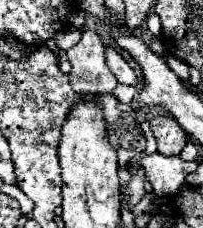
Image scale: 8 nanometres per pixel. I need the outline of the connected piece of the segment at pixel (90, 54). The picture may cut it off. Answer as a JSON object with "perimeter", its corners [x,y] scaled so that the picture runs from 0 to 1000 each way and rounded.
{"perimeter":[[[419,132],[399,175],[330,219],[330,246],[340,246],[340,272],[360,289],[350,307],[350,386],[389,412],[527,412],[527,404],[557,404],[567,377],[576,377],[576,351],[567,333],[547,333],[547,307],[527,298],[517,281],[517,202],[488,167],[478,140],[458,132]]]}

